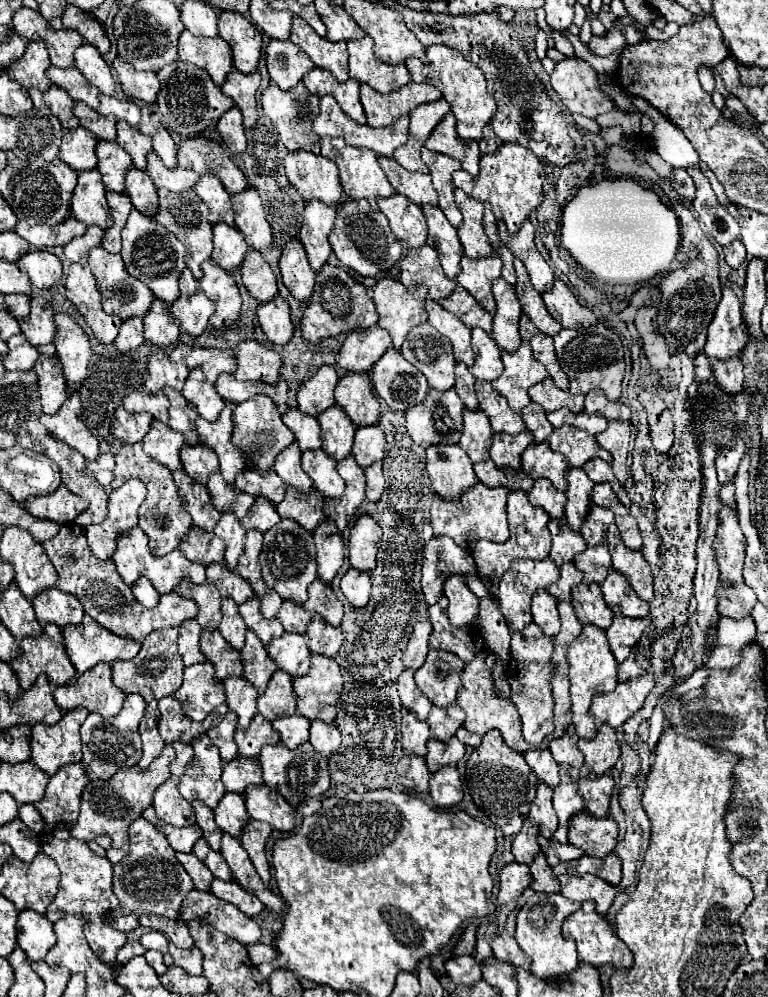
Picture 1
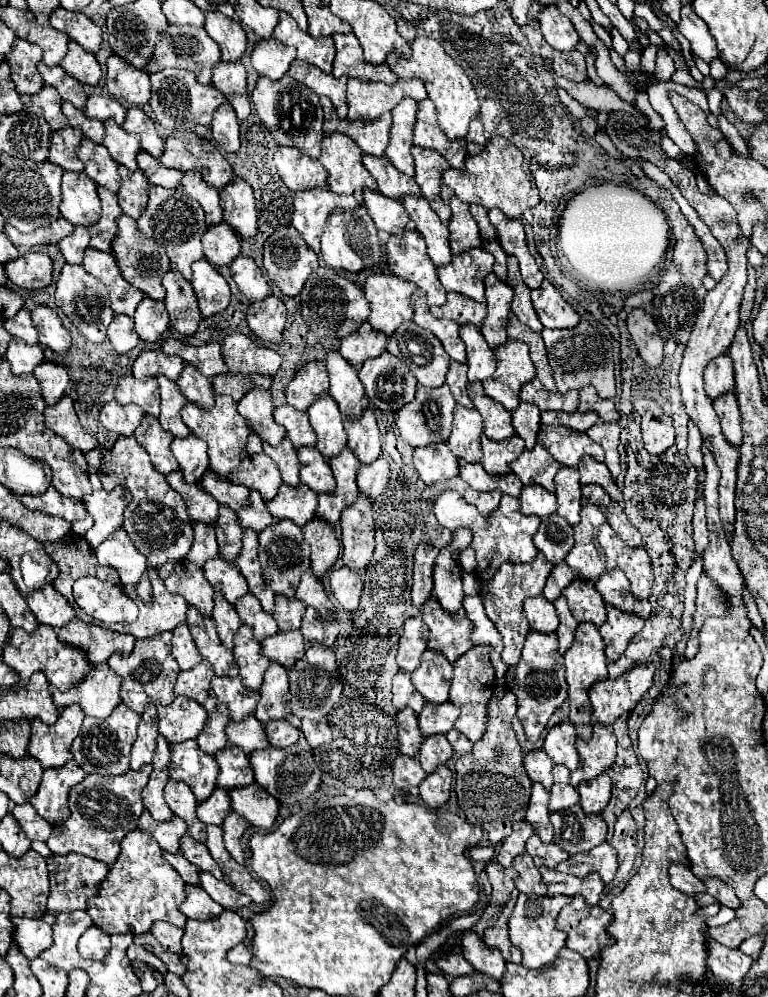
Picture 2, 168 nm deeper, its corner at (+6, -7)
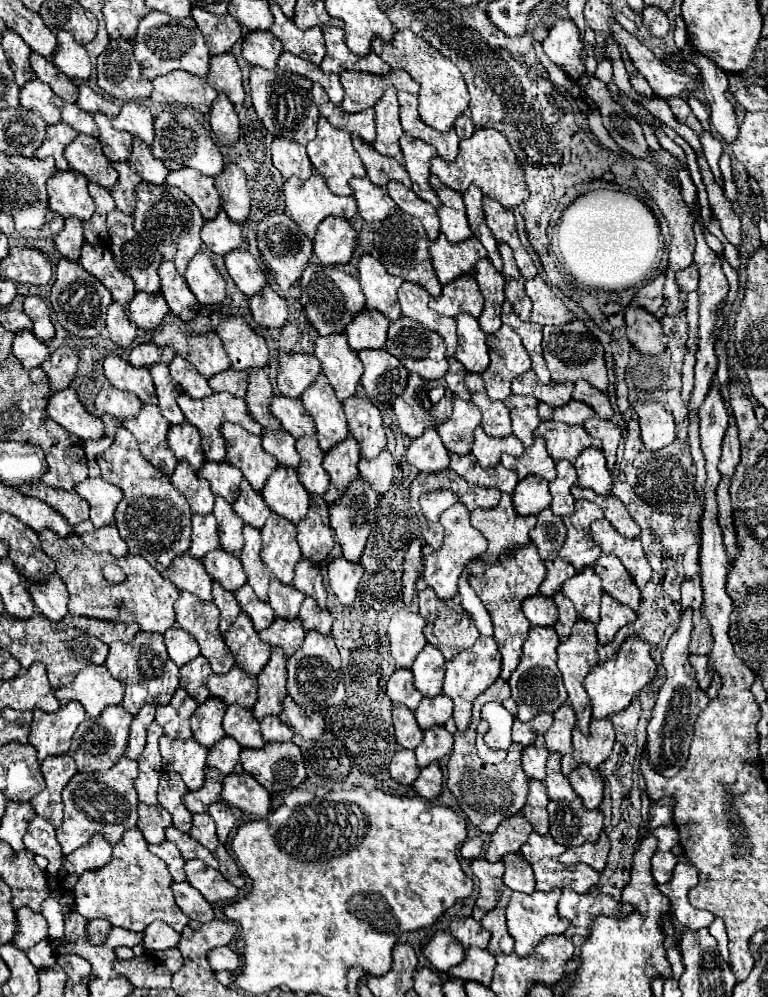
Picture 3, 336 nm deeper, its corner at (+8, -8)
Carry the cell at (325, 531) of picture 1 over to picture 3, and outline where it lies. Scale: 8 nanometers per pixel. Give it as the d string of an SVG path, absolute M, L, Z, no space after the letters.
M312 496L308 516L296 524L296 532L302 556L312 564L322 564L334 546L328 504L322 500L322 496Z

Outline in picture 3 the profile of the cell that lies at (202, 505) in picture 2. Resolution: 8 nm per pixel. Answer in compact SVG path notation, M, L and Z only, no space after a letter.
M178 462L174 474L170 476L170 482L174 488L178 488L190 508L192 508L192 514L210 514L212 508L214 508L214 494L210 490L210 484L202 478L198 478L198 474L190 468L190 464L184 464L184 462Z

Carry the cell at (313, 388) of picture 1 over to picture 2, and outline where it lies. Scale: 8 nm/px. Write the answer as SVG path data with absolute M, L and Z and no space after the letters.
M320 361L306 363L286 385L286 401L298 411L306 411L318 395L328 393L326 367Z

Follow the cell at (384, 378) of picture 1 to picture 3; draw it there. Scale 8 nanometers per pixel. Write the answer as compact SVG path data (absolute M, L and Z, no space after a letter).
M364 350L358 354L364 364L362 388L374 402L392 404L406 388L408 370L386 350Z

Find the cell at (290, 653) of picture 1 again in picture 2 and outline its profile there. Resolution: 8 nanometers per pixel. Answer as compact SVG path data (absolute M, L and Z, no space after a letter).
M278 631L270 639L262 641L262 655L270 661L282 663L286 669L294 667L298 659L302 659L306 651L306 641L302 639L300 631Z

